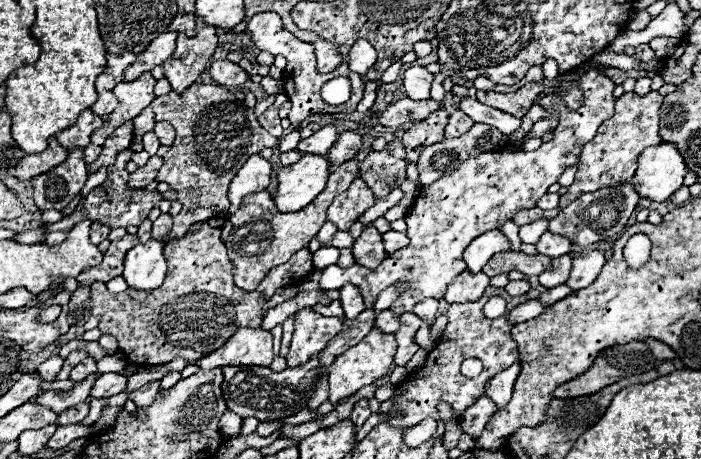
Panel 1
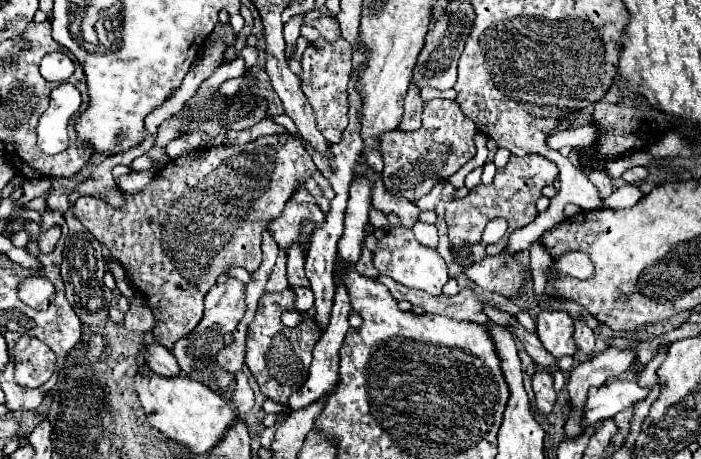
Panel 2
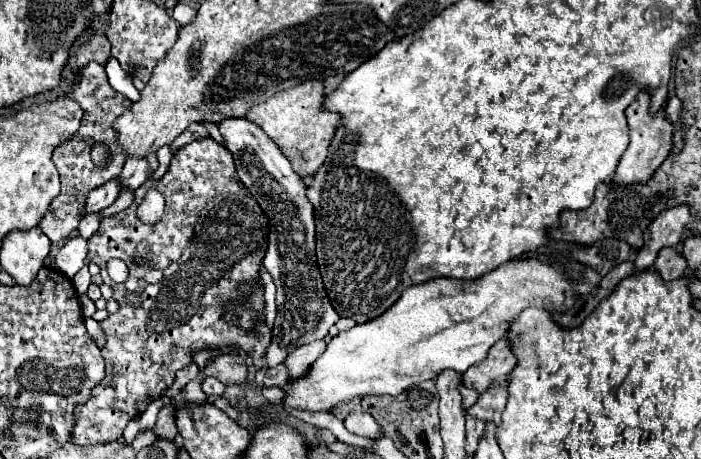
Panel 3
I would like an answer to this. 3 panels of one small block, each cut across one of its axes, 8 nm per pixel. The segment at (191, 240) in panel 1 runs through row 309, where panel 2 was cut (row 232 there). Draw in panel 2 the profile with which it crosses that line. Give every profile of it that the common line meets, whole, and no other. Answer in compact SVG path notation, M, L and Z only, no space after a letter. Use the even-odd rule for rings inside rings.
M296 134L290 136L260 136L254 142L248 144L236 144L236 146L216 146L216 148L198 148L186 156L180 156L176 160L170 160L166 166L162 166L156 176L148 182L148 186L140 192L140 194L126 194L126 206L124 208L112 208L110 204L102 202L100 198L94 196L82 196L74 202L74 216L78 216L78 220L94 234L94 238L106 246L110 250L110 254L124 266L126 276L130 278L130 282L134 284L134 288L138 292L142 292L148 298L148 306L152 308L152 314L158 320L158 326L152 330L156 334L156 338L160 340L162 346L172 348L172 344L176 340L180 340L182 336L186 336L188 332L192 332L198 324L198 320L202 318L202 310L204 310L204 296L208 294L208 290L216 284L216 278L224 272L228 272L232 266L240 266L246 268L248 272L256 272L262 264L262 232L268 228L268 224L272 220L276 220L280 216L280 212L284 210L284 204L292 198L292 194L298 190L300 184L304 184L308 178L314 178L322 190L322 194L332 200L334 192L332 186L328 184L328 180L320 174L320 170L316 168L316 164L312 162L312 156L304 150L304 144L300 142L300 138Z

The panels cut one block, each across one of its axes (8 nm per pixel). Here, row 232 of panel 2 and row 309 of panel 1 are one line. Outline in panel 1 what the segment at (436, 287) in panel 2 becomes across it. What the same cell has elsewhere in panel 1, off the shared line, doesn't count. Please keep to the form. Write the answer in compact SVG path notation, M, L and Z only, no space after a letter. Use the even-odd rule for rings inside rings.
M590 70L580 80L580 88L584 92L582 108L568 110L558 96L546 96L542 106L558 112L558 126L554 128L550 142L544 142L532 152L524 152L522 148L494 148L490 152L482 152L476 158L462 162L454 172L442 176L434 184L422 186L412 210L404 218L406 234L410 238L410 244L404 250L386 256L376 270L368 270L358 264L350 268L332 264L322 270L320 286L324 290L340 290L346 282L350 282L362 290L366 308L370 310L374 308L380 292L394 284L406 286L390 306L390 310L398 316L412 312L414 304L422 302L424 298L442 300L446 286L466 270L464 250L468 244L490 230L500 230L506 222L514 220L516 212L534 208L536 202L548 192L548 186L556 184L562 172L578 162L584 144L594 138L600 122L612 118L614 114L614 86L616 84L610 78L602 76L598 70Z

